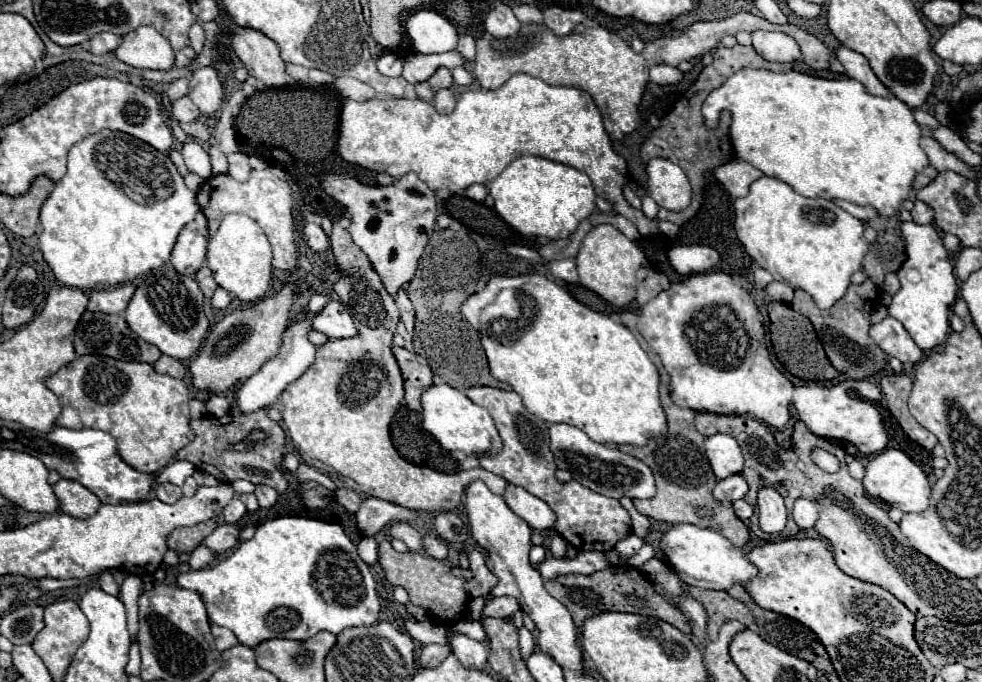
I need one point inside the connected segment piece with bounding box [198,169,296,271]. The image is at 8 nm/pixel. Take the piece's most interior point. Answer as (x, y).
(267, 199)

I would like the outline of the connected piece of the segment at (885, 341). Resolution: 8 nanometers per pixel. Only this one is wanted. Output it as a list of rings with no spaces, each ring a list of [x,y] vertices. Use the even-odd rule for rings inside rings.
[[[890,315],[870,327],[870,337],[884,353],[898,357],[902,363],[908,363],[908,361],[916,363],[924,355],[922,349],[910,337],[910,333],[904,329],[904,325]]]

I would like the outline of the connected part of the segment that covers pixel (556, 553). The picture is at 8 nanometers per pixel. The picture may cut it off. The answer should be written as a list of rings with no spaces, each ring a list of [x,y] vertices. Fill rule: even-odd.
[[[559,534],[552,536],[550,551],[556,559],[564,559],[567,553],[567,542]]]

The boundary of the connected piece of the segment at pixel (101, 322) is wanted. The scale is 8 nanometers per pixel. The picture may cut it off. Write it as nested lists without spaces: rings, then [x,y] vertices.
[[[86,311],[76,327],[74,349],[78,355],[96,355],[98,353],[98,355],[106,355],[106,357],[114,357],[114,359],[122,359],[122,361],[144,361],[150,365],[154,365],[158,361],[158,357],[162,355],[160,349],[156,349],[154,345],[136,337],[136,333],[130,331],[130,327],[122,315],[106,315],[106,313],[92,313],[92,311]]]

